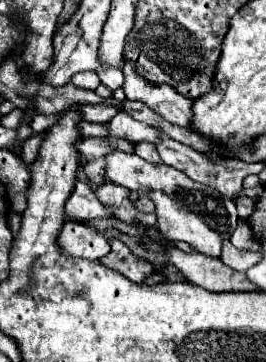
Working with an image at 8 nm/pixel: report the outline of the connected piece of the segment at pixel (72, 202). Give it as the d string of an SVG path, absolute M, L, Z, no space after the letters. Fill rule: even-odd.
M75 181L71 197L65 203L65 213L69 219L75 221L89 221L95 217L109 217L105 207L99 203L95 193L81 181Z

